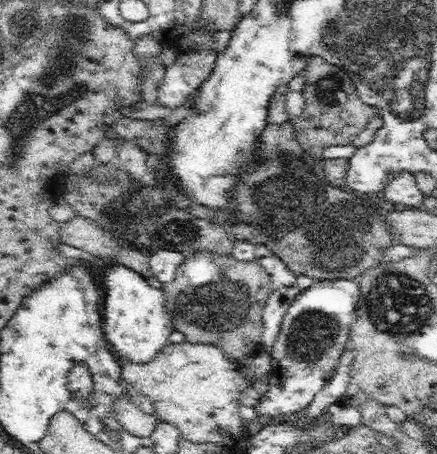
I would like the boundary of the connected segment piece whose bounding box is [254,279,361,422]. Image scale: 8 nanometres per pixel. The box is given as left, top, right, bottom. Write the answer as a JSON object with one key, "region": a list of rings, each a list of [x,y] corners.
{"region":[[[357,279],[316,281],[296,296],[284,316],[280,334],[270,353],[268,391],[254,407],[258,415],[282,422],[303,413],[338,368],[349,342],[351,325],[358,317],[356,310],[360,298]]]}

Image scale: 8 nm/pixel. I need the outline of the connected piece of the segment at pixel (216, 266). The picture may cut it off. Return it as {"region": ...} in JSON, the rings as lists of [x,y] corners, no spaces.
{"region":[[[196,251],[185,257],[174,280],[163,284],[161,290],[175,330],[183,332],[188,343],[222,344],[232,350],[232,359],[246,358],[260,348],[262,322],[260,317],[251,316],[250,310],[258,312],[266,305],[271,294],[270,278],[270,273],[256,260],[242,262],[231,254]]]}

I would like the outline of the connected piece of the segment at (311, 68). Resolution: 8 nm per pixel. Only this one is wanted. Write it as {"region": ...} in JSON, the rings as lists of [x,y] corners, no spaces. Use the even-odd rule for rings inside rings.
{"region":[[[309,57],[302,74],[306,80],[305,88],[301,91],[305,98],[305,106],[293,123],[297,141],[312,158],[321,163],[327,179],[334,186],[343,188],[346,185],[349,160],[326,159],[322,150],[326,146],[352,144],[358,134],[367,127],[368,121],[378,112],[378,108],[369,106],[358,96],[357,89],[346,71],[328,63],[322,57]]]}

